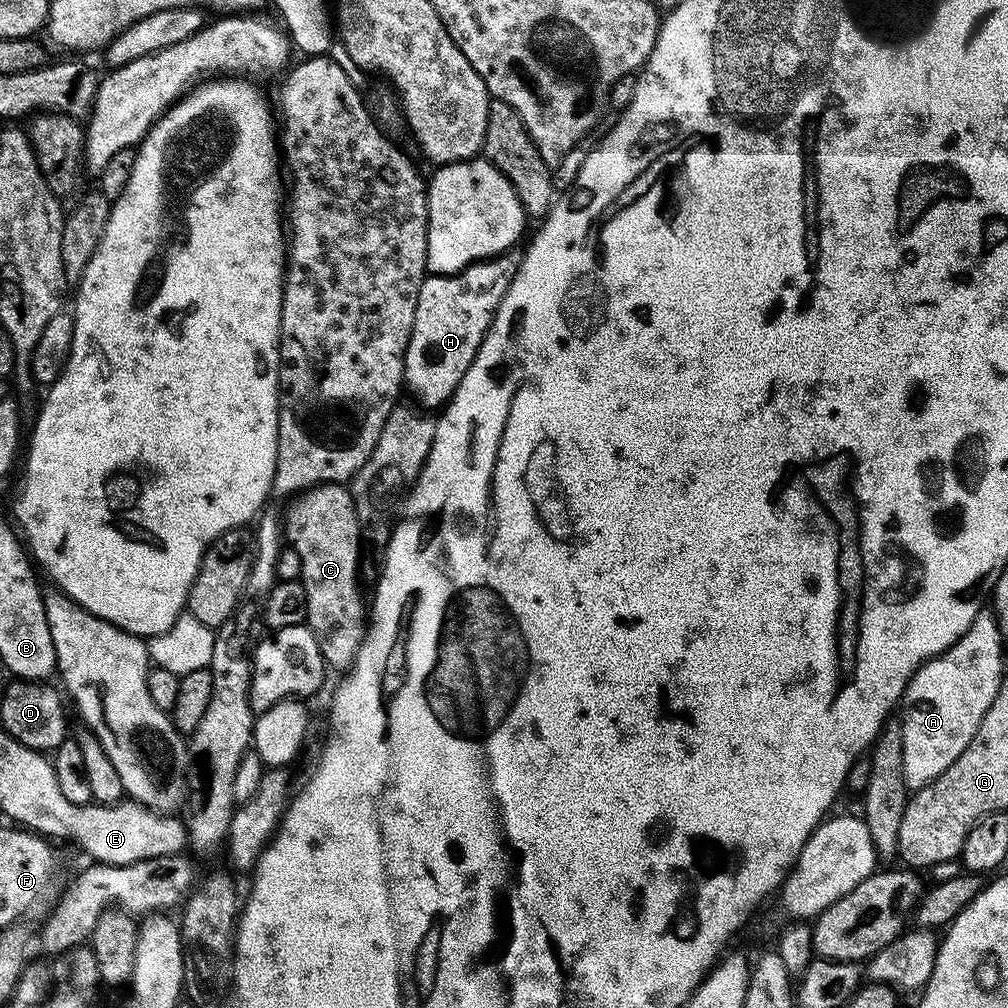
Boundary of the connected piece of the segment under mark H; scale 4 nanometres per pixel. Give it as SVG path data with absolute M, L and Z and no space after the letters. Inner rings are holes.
M515 247L501 256L466 266L461 272L425 275L404 355L404 384L421 409L440 410L452 399L466 370L470 370L523 257L523 251Z

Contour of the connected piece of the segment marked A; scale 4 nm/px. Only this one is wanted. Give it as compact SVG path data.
M978 614L974 622L969 626L964 635L959 636L952 645L941 654L933 656L913 674L912 680L908 684L906 700L908 713L902 716L904 729L902 730L902 770L904 771L904 781L909 790L926 787L974 738L986 710L990 710L990 702L994 702L994 694L998 694L1001 680L1005 679L1004 672L1004 652L1000 649L1002 637L996 617L992 614Z

